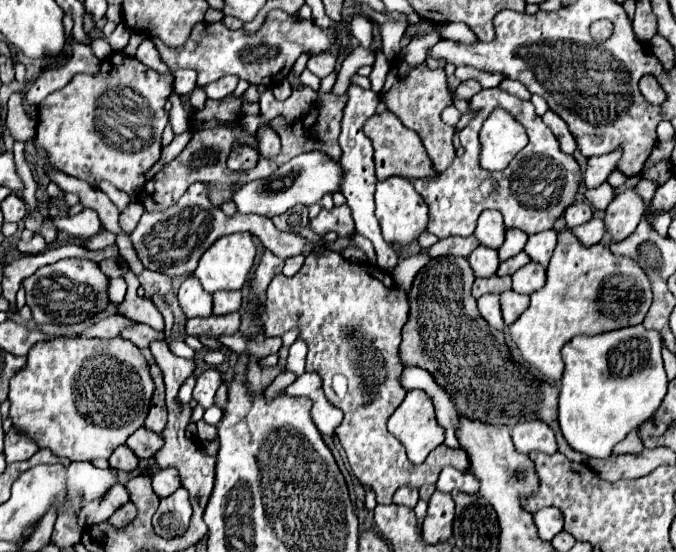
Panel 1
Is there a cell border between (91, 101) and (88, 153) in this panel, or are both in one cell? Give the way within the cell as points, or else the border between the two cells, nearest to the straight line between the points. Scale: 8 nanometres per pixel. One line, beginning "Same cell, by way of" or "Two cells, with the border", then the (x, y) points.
Same cell, by way of (83, 117)

